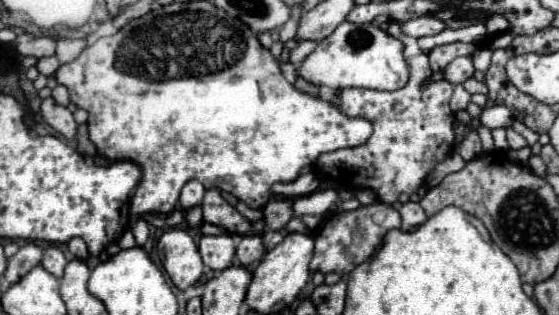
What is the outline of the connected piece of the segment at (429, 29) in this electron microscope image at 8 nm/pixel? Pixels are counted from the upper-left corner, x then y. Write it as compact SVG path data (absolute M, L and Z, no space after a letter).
M420 16L414 20L408 20L402 24L402 32L406 36L412 38L422 38L422 36L434 36L438 32L442 32L446 28L446 24L434 16Z

